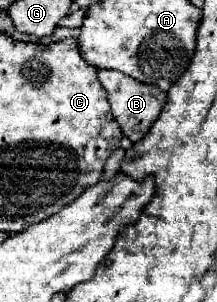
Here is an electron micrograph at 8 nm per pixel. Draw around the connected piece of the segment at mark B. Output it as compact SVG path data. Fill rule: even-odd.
M99 70L99 82L101 82L103 90L107 92L107 100L111 104L113 118L121 126L123 134L131 142L139 142L147 134L151 124L157 120L161 106L165 104L165 98L167 98L165 92L151 84L139 84L137 80L131 80L129 76L125 76L123 72L117 72L117 70Z

